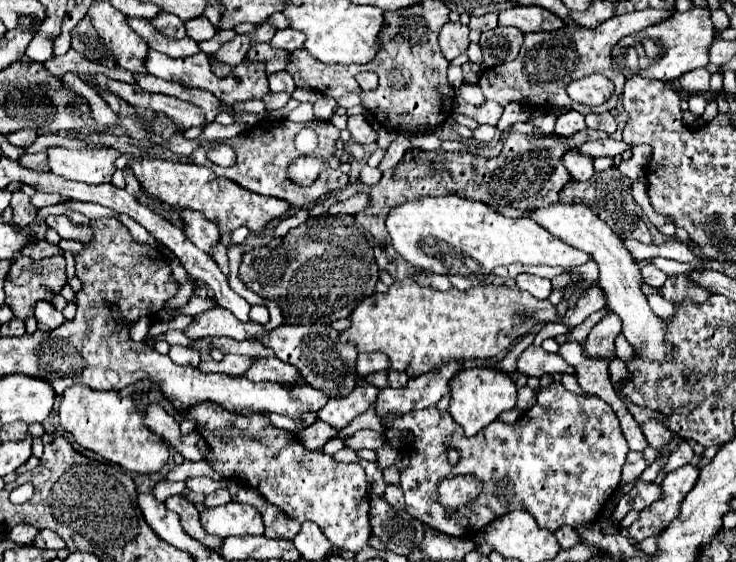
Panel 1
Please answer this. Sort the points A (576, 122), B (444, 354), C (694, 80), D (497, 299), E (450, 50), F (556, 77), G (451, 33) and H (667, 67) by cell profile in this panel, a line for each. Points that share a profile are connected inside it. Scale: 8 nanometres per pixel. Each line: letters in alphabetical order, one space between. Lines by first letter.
A
B D
C
E G
F
H

